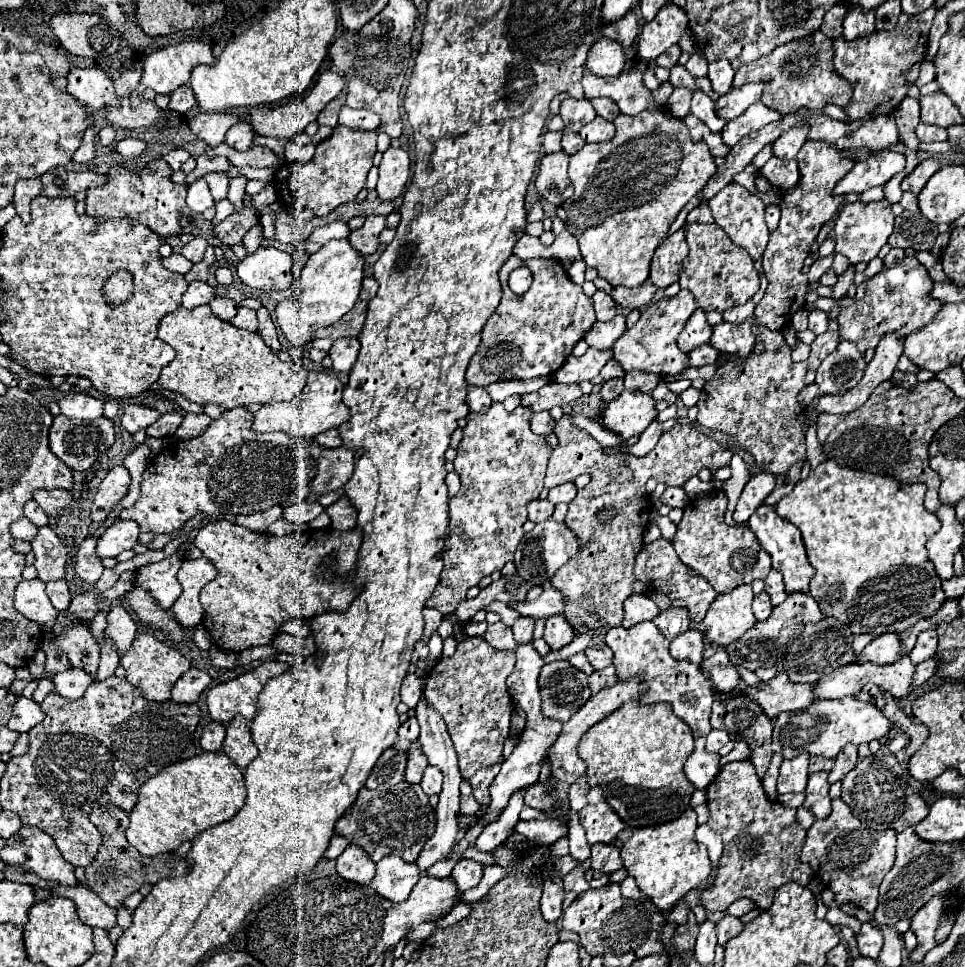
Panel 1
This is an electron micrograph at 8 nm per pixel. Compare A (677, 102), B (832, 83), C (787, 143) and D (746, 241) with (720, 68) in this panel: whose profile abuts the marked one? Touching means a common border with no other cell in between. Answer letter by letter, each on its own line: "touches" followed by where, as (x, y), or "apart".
A: apart
B: touches (733, 78)
C: apart
D: apart

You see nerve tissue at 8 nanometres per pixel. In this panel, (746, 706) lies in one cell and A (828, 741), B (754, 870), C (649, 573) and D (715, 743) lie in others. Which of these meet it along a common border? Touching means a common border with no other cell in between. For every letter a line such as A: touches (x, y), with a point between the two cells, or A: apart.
A: touches (771, 737)
B: touches (754, 769)
C: apart
D: touches (723, 730)

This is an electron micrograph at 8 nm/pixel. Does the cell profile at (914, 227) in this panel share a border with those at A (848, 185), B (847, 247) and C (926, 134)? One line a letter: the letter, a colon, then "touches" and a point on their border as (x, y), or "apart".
A: apart
B: touches (891, 231)
C: apart

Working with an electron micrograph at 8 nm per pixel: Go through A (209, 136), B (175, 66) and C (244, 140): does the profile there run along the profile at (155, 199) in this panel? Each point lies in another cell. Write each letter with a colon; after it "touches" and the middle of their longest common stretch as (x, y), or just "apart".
A: apart
B: apart
C: apart

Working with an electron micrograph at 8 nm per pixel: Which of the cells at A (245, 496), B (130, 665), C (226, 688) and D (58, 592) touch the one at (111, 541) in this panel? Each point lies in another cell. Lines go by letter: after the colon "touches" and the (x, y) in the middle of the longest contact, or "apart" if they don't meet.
A: touches (132, 520)
B: apart
C: apart
D: apart

